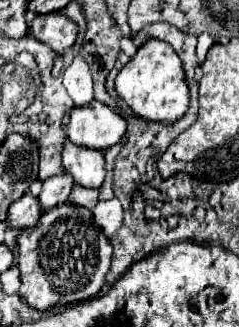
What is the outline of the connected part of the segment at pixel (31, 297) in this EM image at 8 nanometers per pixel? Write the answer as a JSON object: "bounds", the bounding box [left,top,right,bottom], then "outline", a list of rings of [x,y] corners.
{"bounds":[17,203,113,311],"outline":[[[69,203],[45,211],[35,227],[19,233],[17,245],[21,271],[19,295],[41,311],[53,305],[79,303],[97,295],[105,285],[105,275],[113,257],[113,247],[103,229],[95,223],[93,213],[87,207]]]}

